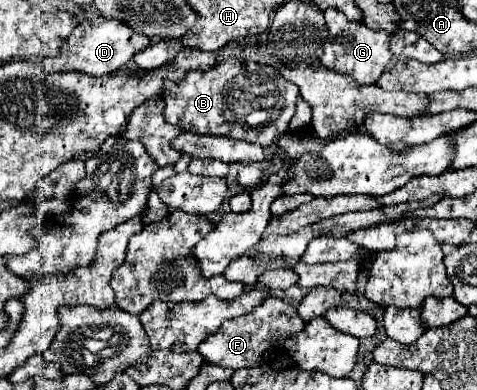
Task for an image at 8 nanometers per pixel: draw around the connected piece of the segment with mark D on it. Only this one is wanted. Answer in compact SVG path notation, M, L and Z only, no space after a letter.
M101 16L95 18L95 20L83 20L73 32L79 32L79 38L67 40L57 58L45 58L41 62L41 72L43 74L69 72L69 70L79 70L87 76L117 74L119 68L123 68L137 52L145 50L151 44L149 38L133 32L127 24L117 22L117 20L105 20Z

